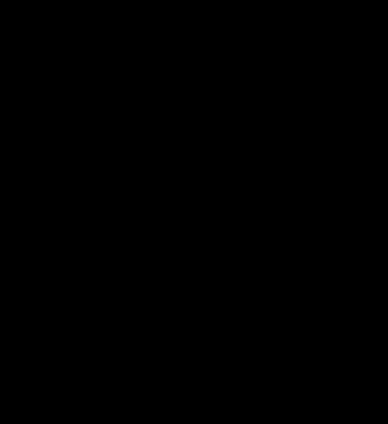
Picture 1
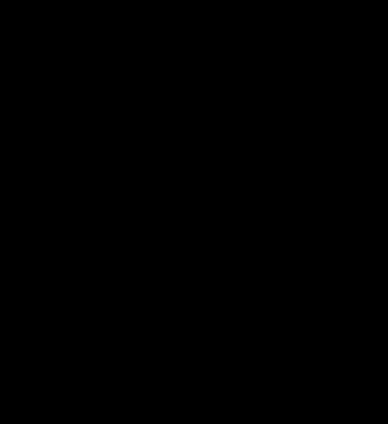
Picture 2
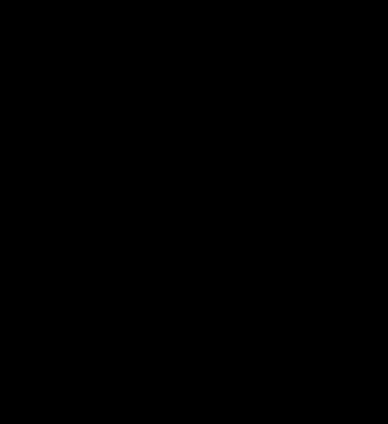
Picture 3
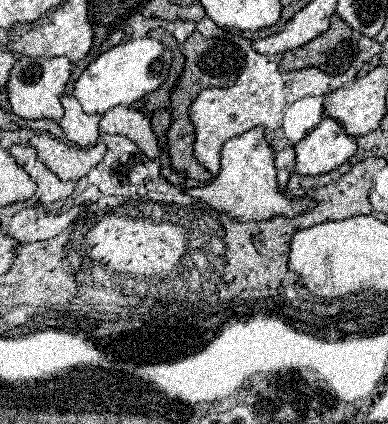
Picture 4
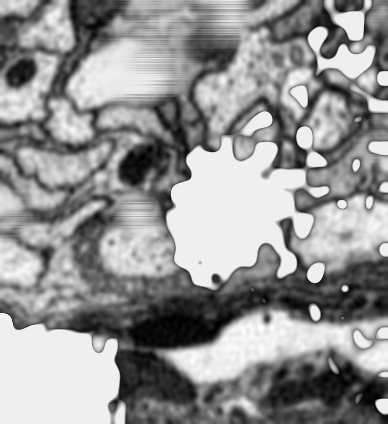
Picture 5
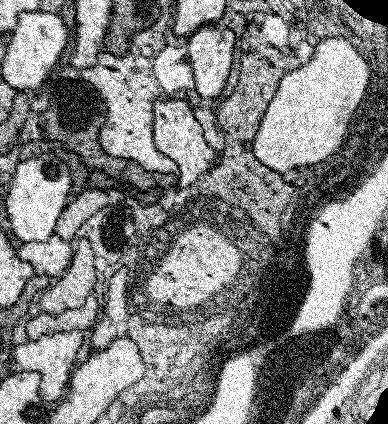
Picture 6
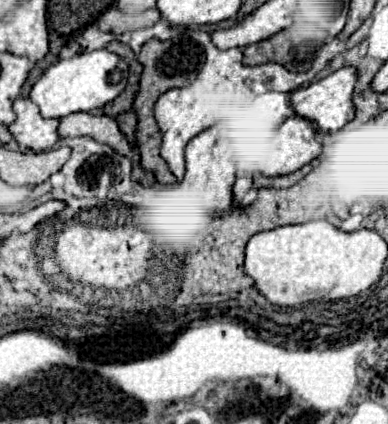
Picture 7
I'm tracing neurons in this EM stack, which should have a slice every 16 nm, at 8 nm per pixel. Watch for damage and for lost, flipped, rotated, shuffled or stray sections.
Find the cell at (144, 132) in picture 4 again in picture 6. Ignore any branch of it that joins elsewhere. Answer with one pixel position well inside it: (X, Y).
(88, 204)

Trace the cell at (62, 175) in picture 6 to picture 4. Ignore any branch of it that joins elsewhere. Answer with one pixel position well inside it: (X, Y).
(126, 74)

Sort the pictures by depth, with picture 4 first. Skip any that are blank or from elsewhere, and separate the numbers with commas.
4, 7, 5, 6

